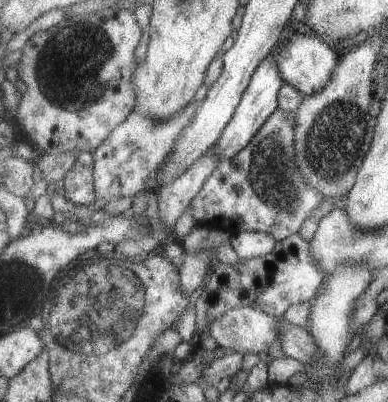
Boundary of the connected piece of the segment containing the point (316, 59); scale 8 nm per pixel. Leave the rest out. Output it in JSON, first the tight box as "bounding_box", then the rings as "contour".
{"bounding_box":[280,33,343,96],"contour":[[[300,33],[294,34],[286,42],[286,48],[282,48],[280,52],[282,80],[285,84],[296,86],[304,96],[318,96],[318,92],[329,86],[330,80],[334,80],[334,72],[340,66],[343,55],[343,50],[331,46],[316,35],[307,36]]]}

